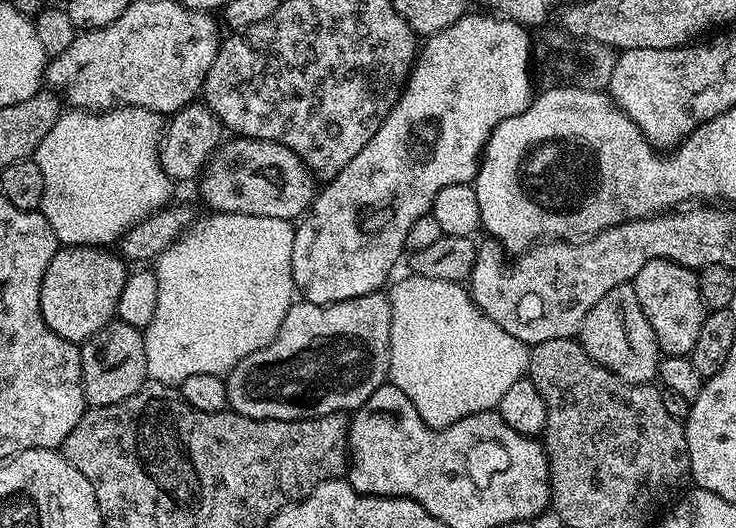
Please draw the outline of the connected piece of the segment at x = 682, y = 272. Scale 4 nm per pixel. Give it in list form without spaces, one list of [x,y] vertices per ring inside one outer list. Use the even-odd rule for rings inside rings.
[[[651,260],[642,266],[642,270],[638,270],[631,285],[638,294],[638,306],[642,306],[642,314],[646,314],[654,330],[661,353],[664,356],[688,356],[694,342],[698,342],[698,330],[702,330],[706,315],[699,275],[672,260]]]

